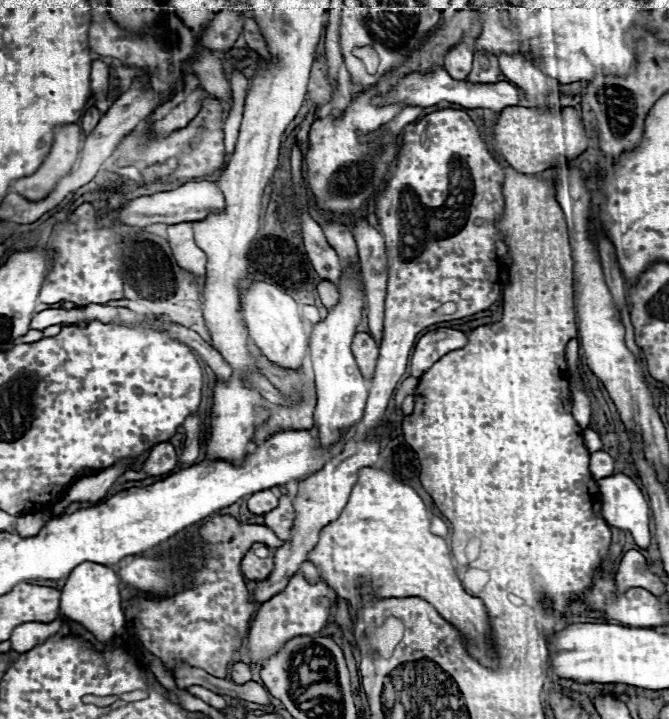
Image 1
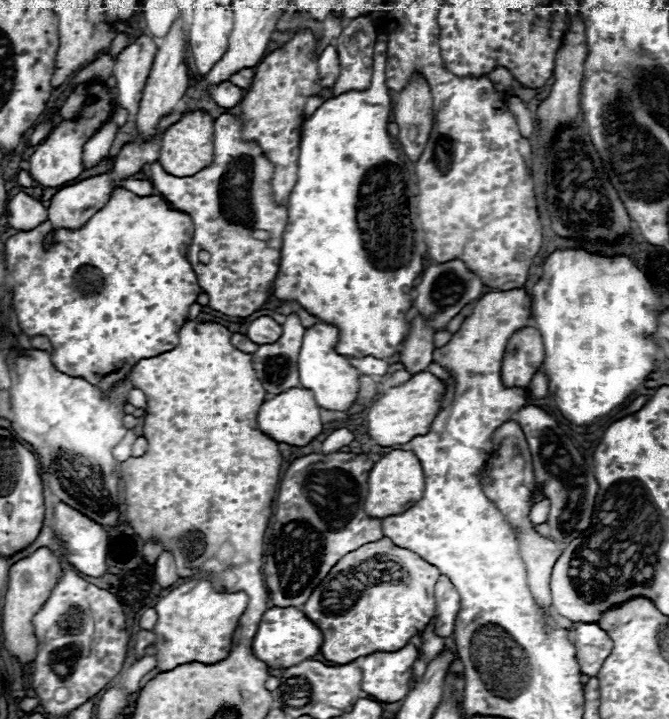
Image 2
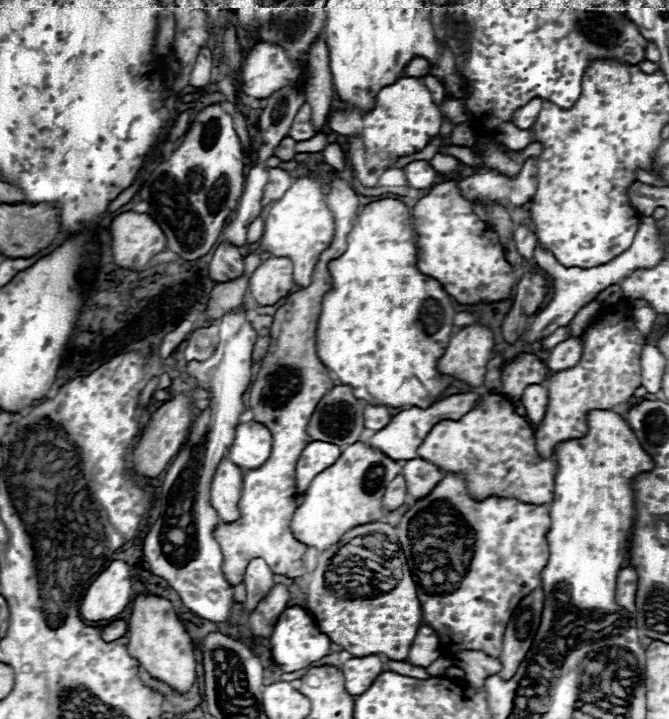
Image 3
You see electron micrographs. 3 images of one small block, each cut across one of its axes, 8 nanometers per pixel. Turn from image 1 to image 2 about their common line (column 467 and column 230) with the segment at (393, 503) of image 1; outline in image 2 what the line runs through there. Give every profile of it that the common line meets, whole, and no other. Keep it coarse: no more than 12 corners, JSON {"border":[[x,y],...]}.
{"border":[[190,578],[154,606],[156,660],[216,664],[246,592]]}

